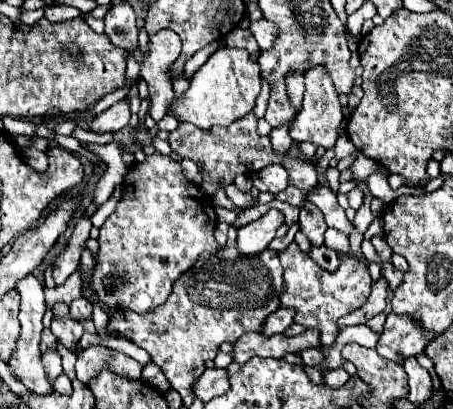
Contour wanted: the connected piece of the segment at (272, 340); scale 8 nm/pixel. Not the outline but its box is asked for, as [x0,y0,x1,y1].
[231,330,319,364]

